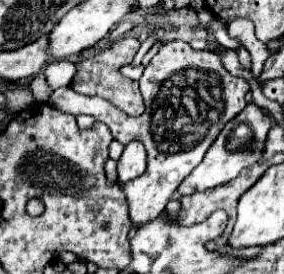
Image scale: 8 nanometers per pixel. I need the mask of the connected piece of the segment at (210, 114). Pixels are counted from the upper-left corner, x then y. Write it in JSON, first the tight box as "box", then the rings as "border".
{"box":[49,41,249,227],"border":[[[171,41],[171,43],[161,45],[159,53],[145,67],[145,71],[139,79],[139,85],[141,85],[141,91],[145,97],[145,113],[139,117],[129,117],[127,113],[113,109],[113,105],[107,103],[105,99],[79,95],[71,87],[61,87],[61,89],[53,91],[49,97],[49,103],[53,107],[57,107],[59,111],[65,111],[71,115],[93,115],[97,121],[105,123],[111,129],[113,137],[117,141],[121,141],[123,145],[127,145],[133,139],[137,139],[145,145],[145,149],[147,149],[147,171],[141,177],[131,179],[131,183],[123,185],[125,195],[127,195],[127,203],[129,203],[129,215],[131,215],[131,221],[135,227],[149,223],[151,219],[155,219],[159,213],[165,211],[165,205],[169,203],[169,199],[173,197],[173,193],[181,185],[181,181],[193,171],[195,165],[201,163],[201,159],[205,157],[207,149],[211,147],[211,143],[215,141],[219,131],[225,127],[225,123],[229,119],[233,119],[239,111],[243,111],[243,107],[247,105],[245,93],[249,91],[249,83],[245,79],[233,77],[223,67],[219,55],[215,55],[207,49],[197,51],[185,41]]]}

